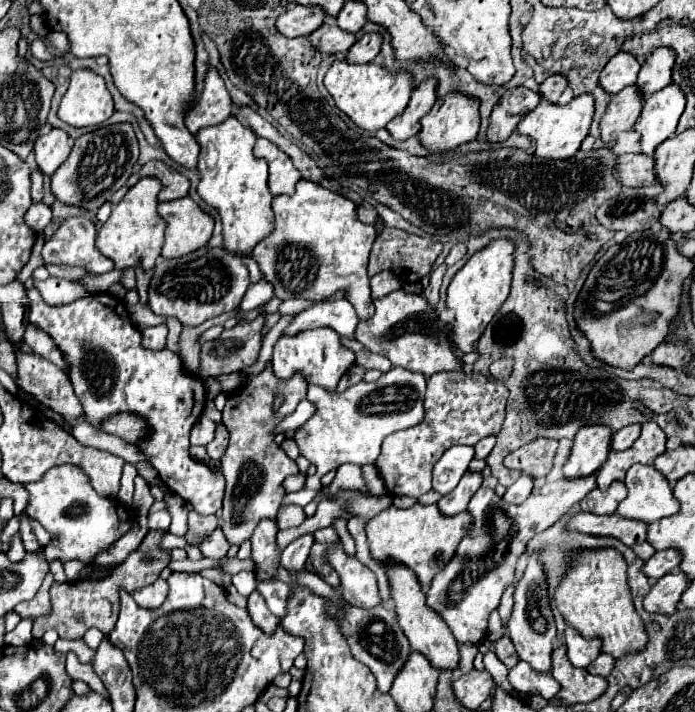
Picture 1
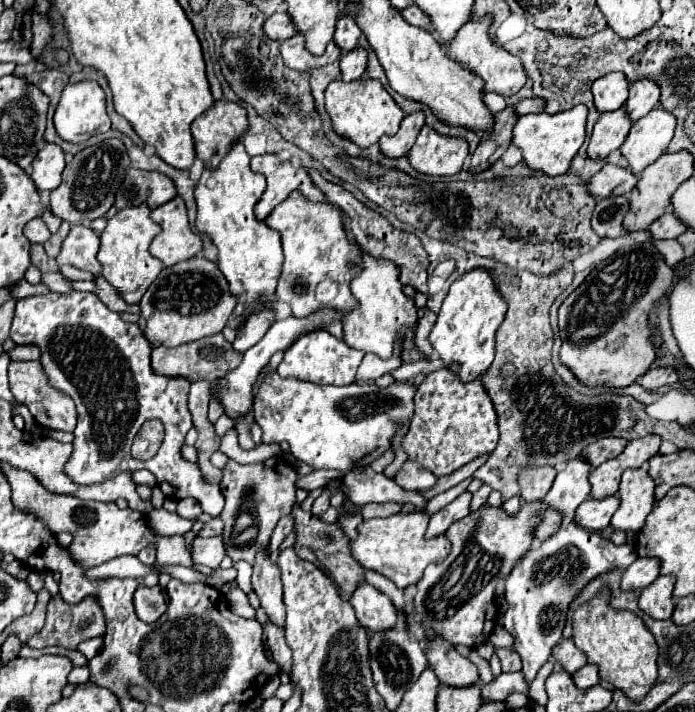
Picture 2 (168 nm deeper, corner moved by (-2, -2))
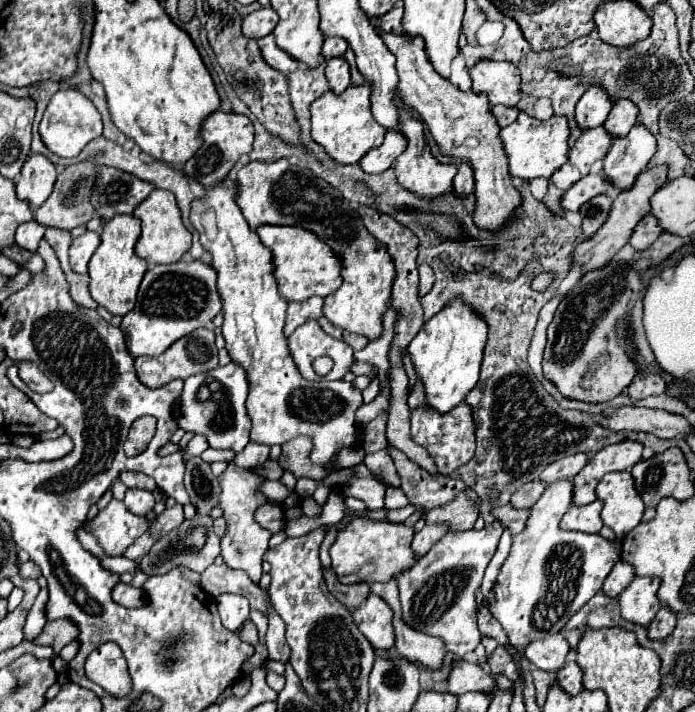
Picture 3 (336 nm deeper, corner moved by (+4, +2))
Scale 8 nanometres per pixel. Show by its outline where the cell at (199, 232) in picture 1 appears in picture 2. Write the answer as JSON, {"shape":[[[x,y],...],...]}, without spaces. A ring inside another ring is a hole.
{"shape":[[[173,197],[165,205],[151,211],[151,219],[161,225],[161,233],[153,239],[149,253],[165,267],[195,257],[203,249],[203,241],[191,231],[183,199]]]}

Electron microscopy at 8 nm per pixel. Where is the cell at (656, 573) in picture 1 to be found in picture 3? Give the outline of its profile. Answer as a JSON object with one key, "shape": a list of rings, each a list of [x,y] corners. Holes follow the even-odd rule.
{"shape":[[[617,561],[613,571],[609,573],[609,577],[603,583],[603,593],[609,597],[621,595],[621,591],[633,581],[633,577],[635,577],[633,567],[629,567],[629,563],[625,563],[625,561]]]}

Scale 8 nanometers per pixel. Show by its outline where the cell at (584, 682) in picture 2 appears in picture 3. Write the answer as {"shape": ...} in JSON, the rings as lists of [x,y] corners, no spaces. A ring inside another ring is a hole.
{"shape":[[[569,661],[557,671],[557,681],[569,695],[577,695],[583,689],[583,671],[575,661]]]}

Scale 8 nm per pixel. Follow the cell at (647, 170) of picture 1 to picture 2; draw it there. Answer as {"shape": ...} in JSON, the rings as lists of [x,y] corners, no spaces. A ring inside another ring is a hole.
{"shape":[[[605,165],[589,179],[587,191],[595,199],[605,199],[611,195],[627,195],[635,187],[635,183],[637,183],[637,177],[631,175],[631,171],[619,165]]]}

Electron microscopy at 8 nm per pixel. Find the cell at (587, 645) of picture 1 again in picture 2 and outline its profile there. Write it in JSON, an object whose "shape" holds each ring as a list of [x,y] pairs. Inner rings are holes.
{"shape":[[[561,639],[555,647],[553,647],[553,657],[555,661],[567,671],[567,673],[575,673],[579,667],[583,667],[587,661],[583,659],[583,651],[579,651],[573,643],[573,639]]]}

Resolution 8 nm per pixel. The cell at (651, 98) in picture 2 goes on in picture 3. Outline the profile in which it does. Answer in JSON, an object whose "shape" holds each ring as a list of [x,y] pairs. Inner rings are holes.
{"shape":[[[619,99],[615,105],[613,105],[613,109],[611,109],[611,113],[609,113],[609,117],[607,117],[607,121],[603,123],[603,127],[613,135],[613,137],[619,137],[619,135],[627,135],[627,131],[637,123],[637,105],[635,103],[629,103],[627,99]]]}

